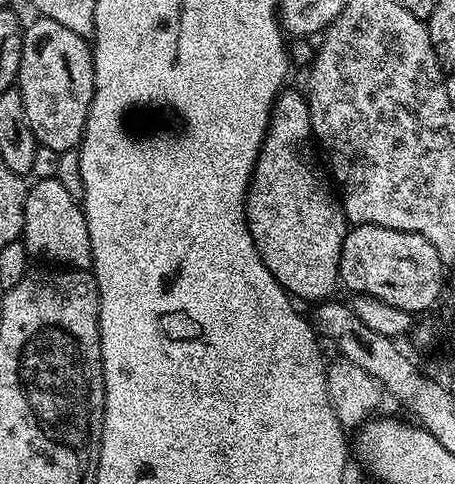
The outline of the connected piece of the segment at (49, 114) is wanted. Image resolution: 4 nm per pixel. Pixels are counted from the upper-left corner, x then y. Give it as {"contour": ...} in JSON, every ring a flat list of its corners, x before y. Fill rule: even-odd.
{"contour":[[35,17,32,23,26,24,23,33,17,89,21,93,25,117,29,121,29,129,33,129,36,144,40,148,48,147,54,153,76,150,83,140,83,130,95,96,95,56,92,44,84,36,73,33,73,29,65,29,65,25,58,21]]}

